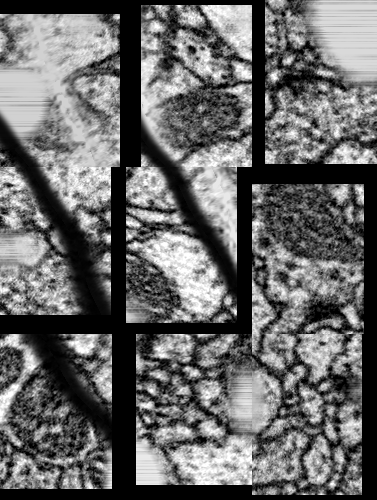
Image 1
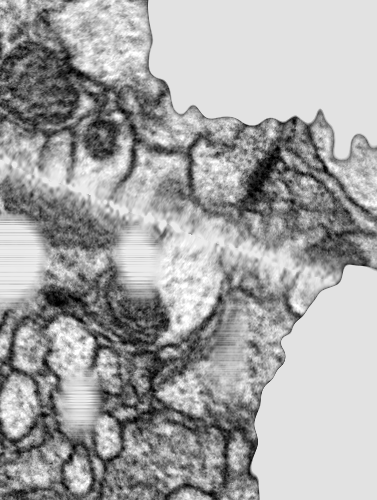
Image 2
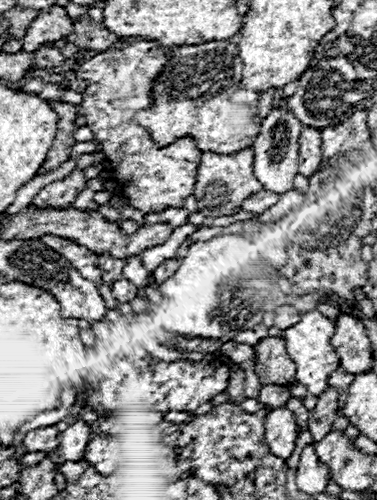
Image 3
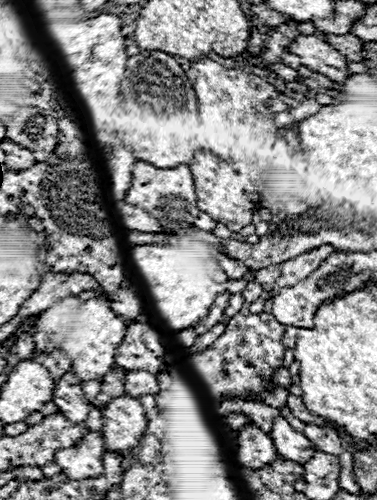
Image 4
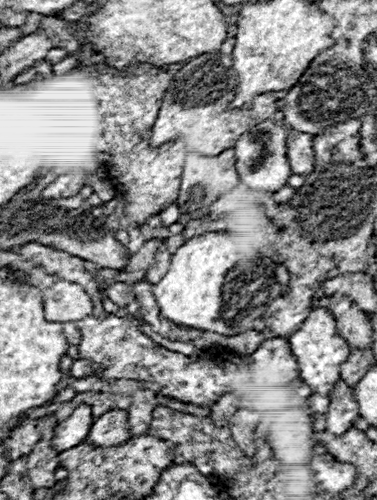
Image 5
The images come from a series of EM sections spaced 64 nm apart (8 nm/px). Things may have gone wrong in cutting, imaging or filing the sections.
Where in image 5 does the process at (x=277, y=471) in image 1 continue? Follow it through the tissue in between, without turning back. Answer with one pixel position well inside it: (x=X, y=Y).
(x=372, y=461)

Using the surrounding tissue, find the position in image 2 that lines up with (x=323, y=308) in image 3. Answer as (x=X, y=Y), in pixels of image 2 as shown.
(x=55, y=308)

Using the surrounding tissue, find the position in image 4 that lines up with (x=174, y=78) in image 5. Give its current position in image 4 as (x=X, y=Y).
(x=182, y=73)

